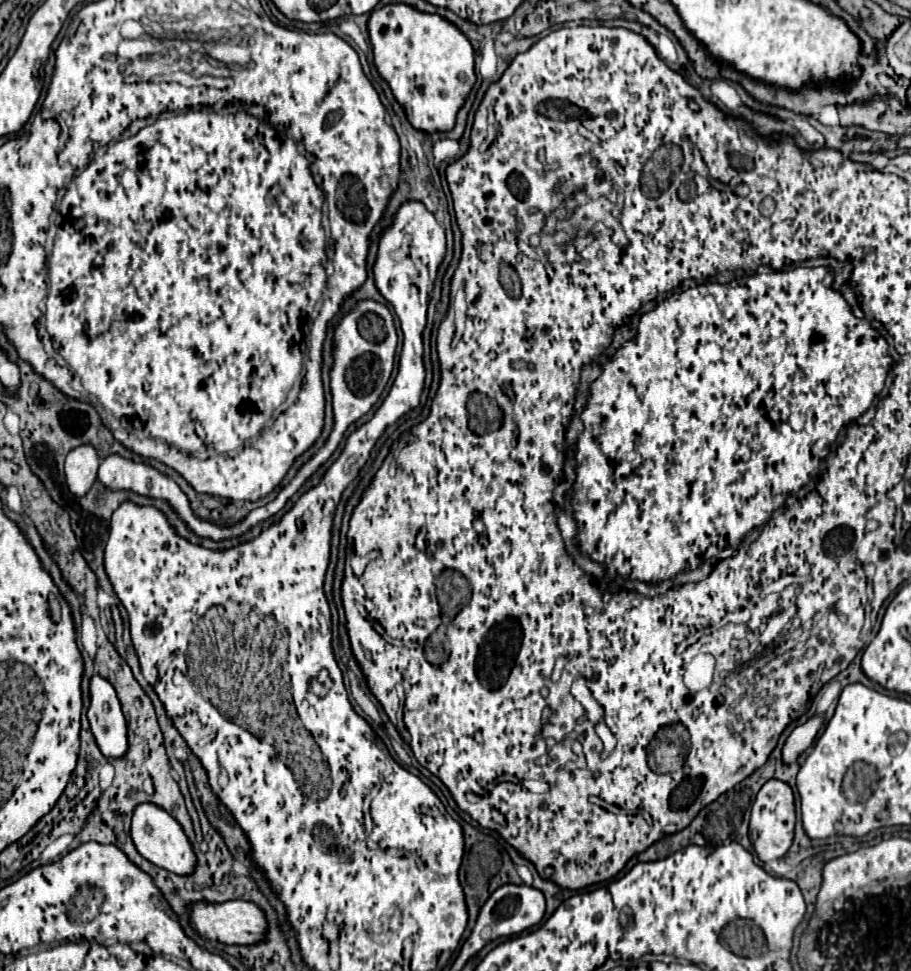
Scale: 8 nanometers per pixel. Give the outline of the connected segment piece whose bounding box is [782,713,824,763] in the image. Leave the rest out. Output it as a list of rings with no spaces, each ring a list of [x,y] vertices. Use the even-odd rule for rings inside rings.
[[[814,713],[806,723],[796,725],[794,731],[788,735],[784,747],[782,747],[784,761],[792,763],[794,759],[798,759],[816,741],[822,725],[824,725],[824,713]]]

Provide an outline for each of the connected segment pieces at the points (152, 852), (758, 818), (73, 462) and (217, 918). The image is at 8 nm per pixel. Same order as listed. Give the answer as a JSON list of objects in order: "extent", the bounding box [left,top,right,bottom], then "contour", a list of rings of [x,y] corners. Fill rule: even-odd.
[{"extent":[130,803,196,875],"contour":[[[152,803],[138,805],[134,811],[134,817],[132,817],[130,835],[132,835],[132,841],[138,849],[138,853],[142,857],[146,857],[150,863],[154,863],[156,867],[168,869],[170,873],[176,873],[176,875],[188,875],[188,873],[196,871],[196,853],[188,841],[188,837],[184,835],[180,823],[174,817],[170,817],[164,809],[156,807]]]},{"extent":[750,779,796,863],"contour":[[[780,779],[766,781],[754,799],[752,815],[750,815],[750,841],[760,861],[766,863],[780,859],[790,849],[794,839],[794,825],[796,825],[796,805],[790,785]]]},{"extent":[66,445,100,497],"contour":[[[78,445],[66,457],[66,483],[72,495],[82,497],[92,487],[98,473],[100,457],[94,445]]]},{"extent":[190,901,268,945],"contour":[[[226,901],[222,905],[194,903],[190,907],[190,921],[202,937],[220,941],[224,945],[258,945],[264,943],[268,935],[268,921],[264,911],[250,901]]]}]

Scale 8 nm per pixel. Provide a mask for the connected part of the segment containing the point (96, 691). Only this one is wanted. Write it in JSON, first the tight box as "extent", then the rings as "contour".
{"extent":[88,675,128,759],"contour":[[[94,675],[90,681],[88,719],[104,757],[116,759],[128,753],[128,725],[116,689],[100,675]]]}

